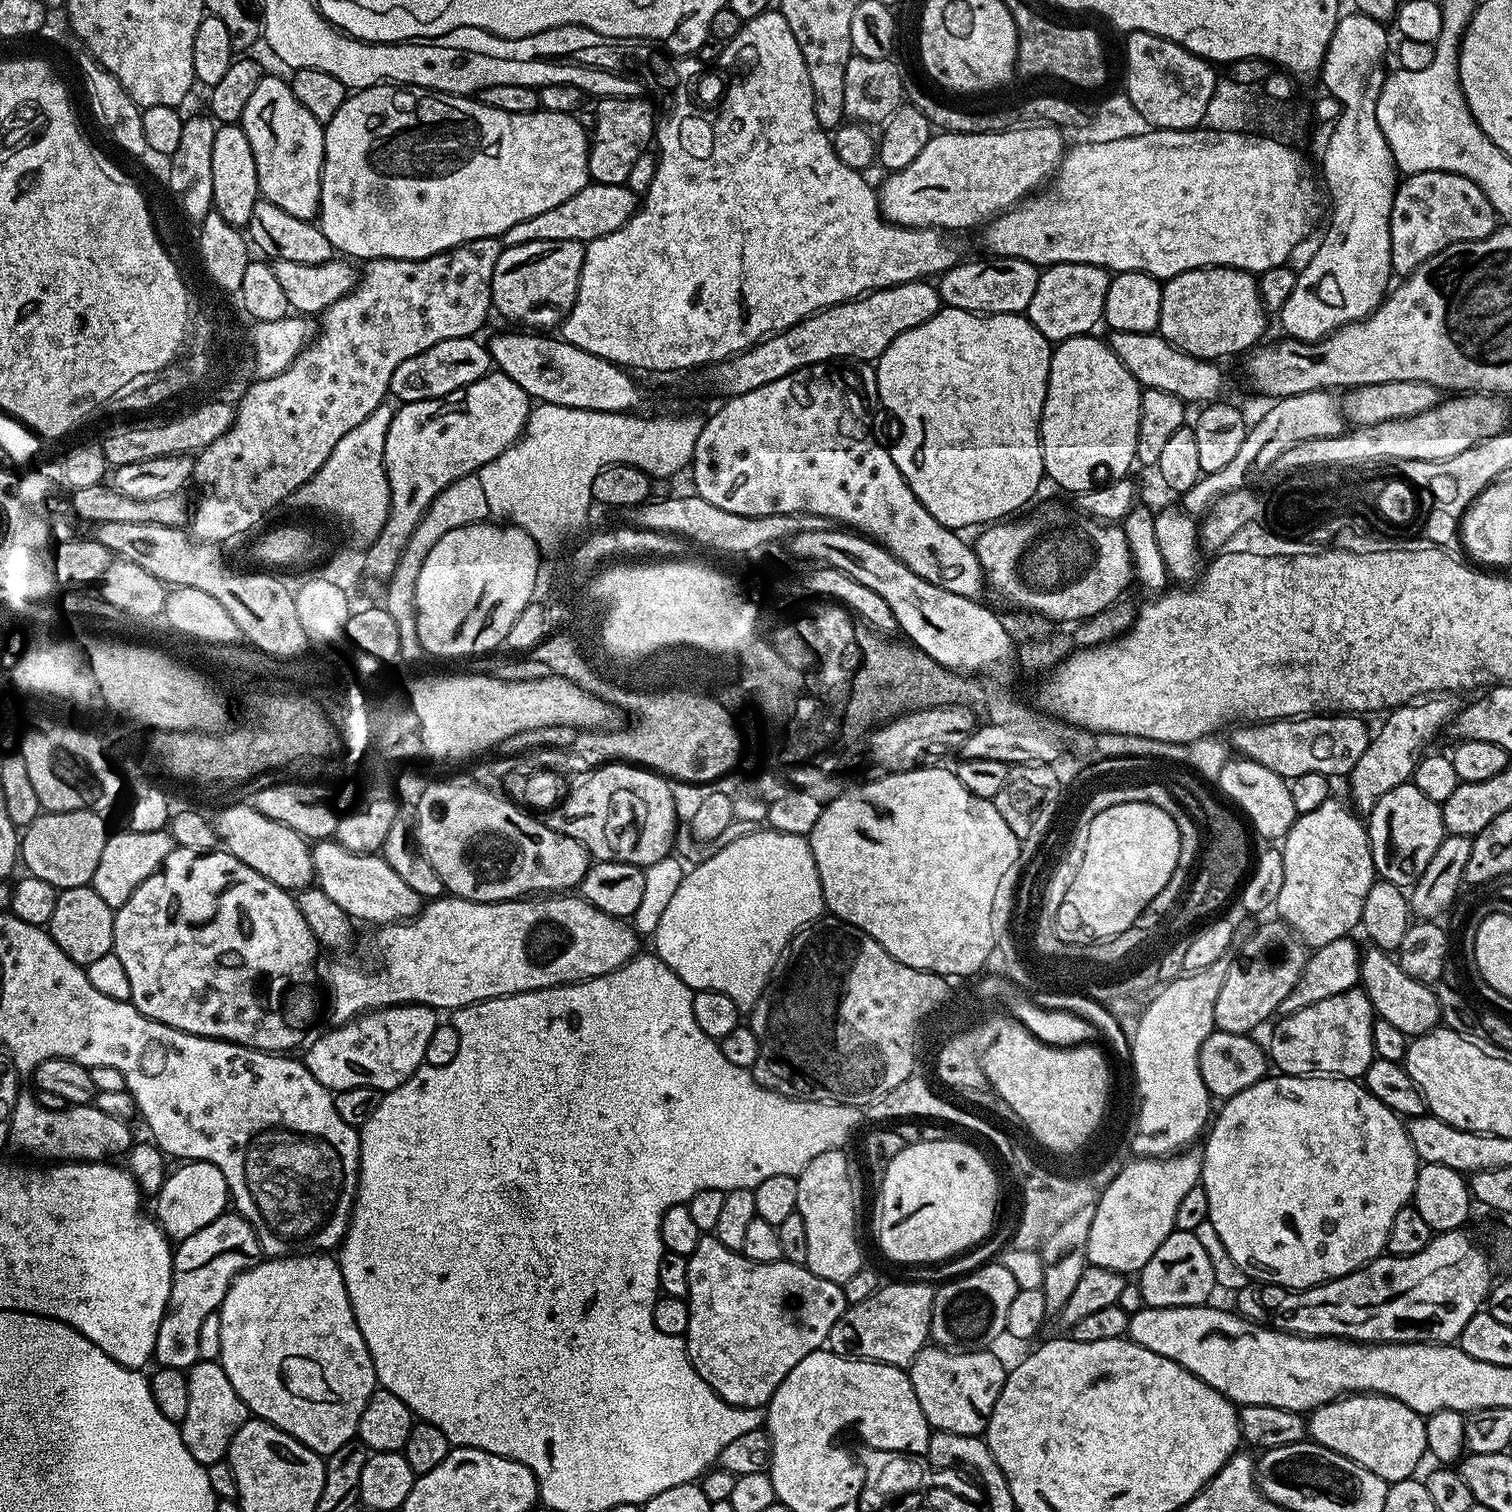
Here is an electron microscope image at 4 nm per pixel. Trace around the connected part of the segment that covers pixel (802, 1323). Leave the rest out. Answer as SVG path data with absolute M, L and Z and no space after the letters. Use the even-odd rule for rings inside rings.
M712 1234L701 1235L695 1251L687 1261L686 1300L690 1305L690 1311L686 1351L689 1360L692 1361L696 1373L710 1385L721 1400L744 1410L763 1409L786 1378L786 1374L790 1374L790 1370L794 1370L794 1366L798 1366L802 1358L825 1347L830 1326L838 1322L846 1307L843 1287L835 1280L817 1279L816 1300L812 1300L811 1284L814 1283L814 1277L807 1267L789 1264L783 1258L776 1258L771 1262L750 1260L737 1251L727 1248ZM799 1304L804 1313L801 1316L792 1316L792 1311Z

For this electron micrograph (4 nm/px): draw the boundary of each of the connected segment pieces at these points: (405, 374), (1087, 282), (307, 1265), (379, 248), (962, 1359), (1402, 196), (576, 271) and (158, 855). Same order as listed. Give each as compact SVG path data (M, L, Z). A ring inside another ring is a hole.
M471 336L450 338L446 342L438 342L438 346L430 346L430 350L422 350L422 354L414 354L414 358L406 358L406 362L402 362L398 370L394 370L394 378L390 378L389 393L393 397L396 395L397 401L409 404L442 398L462 386L470 386L470 382L478 382L478 378L482 378L494 368L492 356L488 353L487 347L483 343L479 344L478 341L479 339Z
M1049 264L1040 272L1034 298L1030 298L1027 318L1049 342L1087 336L1104 318L1106 290L1112 276L1107 268L1093 264Z
M308 1256L305 1260L284 1258L284 1268L266 1268L264 1266L264 1272L256 1270L256 1276L252 1276L250 1285L252 1292L256 1292L256 1312L252 1312L252 1316L256 1316L256 1320L252 1320L252 1324L248 1324L248 1332L244 1332L244 1336L240 1336L240 1332L232 1332L232 1336L228 1336L228 1332L224 1332L224 1349L218 1352L218 1363L224 1367L226 1378L230 1378L230 1386L234 1386L234 1390L242 1398L242 1402L247 1404L249 1413L255 1414L261 1420L268 1421L269 1424L280 1420L280 1428L283 1432L288 1432L295 1440L301 1440L307 1448L313 1448L315 1452L325 1458L334 1454L334 1450L338 1450L338 1446L353 1443L354 1437L357 1435L356 1427L360 1421L362 1410L368 1399L372 1397L372 1393L378 1388L372 1355L368 1352L368 1348L360 1348L360 1343L364 1339L362 1334L356 1336L358 1331L356 1315L352 1312L352 1302L348 1299L348 1288L344 1284L344 1277L340 1269L332 1272L335 1265L337 1265L337 1261L333 1257ZM288 1372L292 1372L292 1392L288 1392L288 1384L284 1384L284 1380L288 1380Z
M388 82L353 91L342 102L338 114L334 114L334 118L330 118L324 124L324 165L318 227L322 234L326 234L333 250L356 262L382 258L421 260L434 254L442 254L454 246L474 242L474 238L503 237L504 232L510 230L510 226L518 226L518 222L526 222L526 218L534 218L546 210L551 210L552 207L566 202L566 198L574 198L578 190L589 184L590 132L576 119L573 114L554 114L543 110L526 114L506 114L506 110L486 106L479 98L473 98L471 95L454 96L450 92L433 92L415 86L393 86Z
M926 1346L923 1350L920 1351L918 1355L912 1359L910 1367L907 1369L908 1377L910 1378L910 1382L914 1386L914 1394L918 1398L918 1406L922 1406L922 1414L926 1414L926 1418L928 1419L929 1425L935 1431L938 1432L949 1432L950 1434L962 1434L963 1436L980 1436L981 1433L985 1431L988 1427L988 1419L990 1418L990 1414L994 1410L994 1406L998 1402L998 1394L1002 1390L1002 1386L1004 1385L1004 1381L1006 1379L1006 1367L1004 1368L1004 1364L999 1360L998 1357L995 1356L992 1352L972 1352L976 1350L964 1350L968 1352L948 1352L947 1347L944 1346Z
M1414 172L1399 181L1394 194L1394 206L1390 210L1390 254L1392 271L1396 274L1413 272L1422 262L1434 254L1446 250L1446 246L1486 238L1498 227L1497 208L1486 198L1486 194L1470 178L1462 178L1453 172Z
M578 240L526 242L513 248L505 247L498 266L494 266L493 309L532 330L552 330L563 324L578 294L584 250L585 245Z
M164 830L148 833L113 831L104 844L102 856L98 858L98 870L94 870L90 886L98 894L98 898L102 898L102 902L106 902L114 910L121 908L133 890L148 875L159 869L160 863L172 853L173 847L172 837Z

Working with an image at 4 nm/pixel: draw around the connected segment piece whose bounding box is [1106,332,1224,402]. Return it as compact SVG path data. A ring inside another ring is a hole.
M1112 332L1107 337L1108 343L1118 354L1122 366L1134 374L1134 378L1144 387L1154 390L1166 390L1174 394L1180 400L1191 402L1191 400L1204 400L1200 402L1212 402L1223 386L1224 380L1216 369L1215 363L1207 360L1199 360L1197 356L1186 354L1180 348L1175 348L1170 341L1156 332Z

